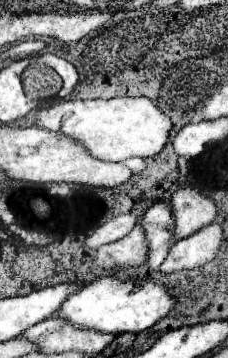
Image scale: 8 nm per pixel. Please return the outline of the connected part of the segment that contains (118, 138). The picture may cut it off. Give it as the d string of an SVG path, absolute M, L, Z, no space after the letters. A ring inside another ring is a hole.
M110 98L110 100L64 100L48 108L40 108L34 126L50 132L62 132L78 142L88 154L98 160L120 162L132 156L156 156L170 134L170 118L158 110L148 98Z

